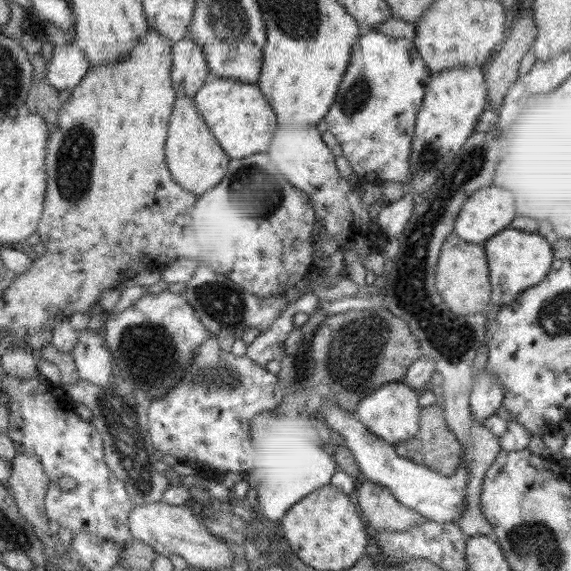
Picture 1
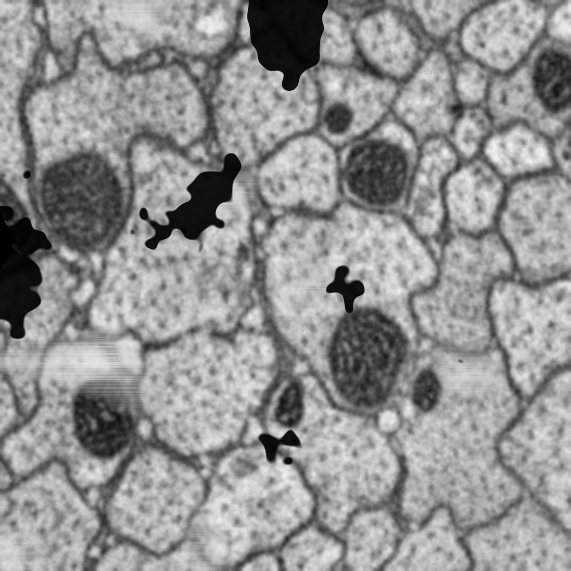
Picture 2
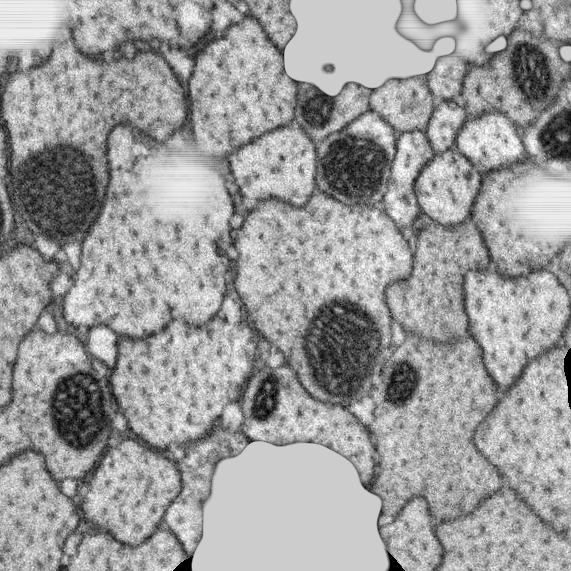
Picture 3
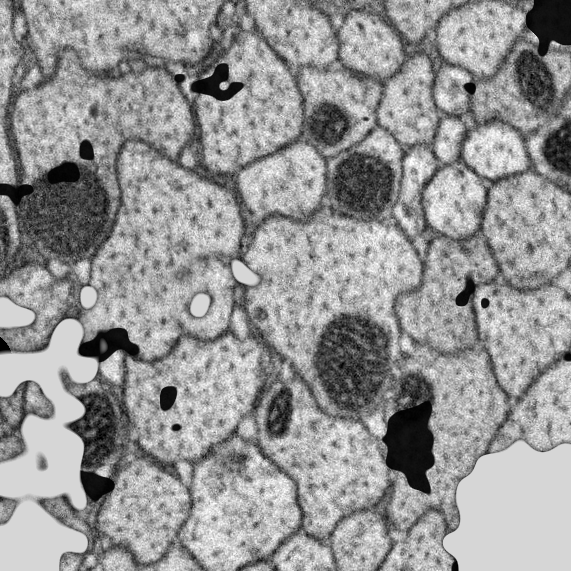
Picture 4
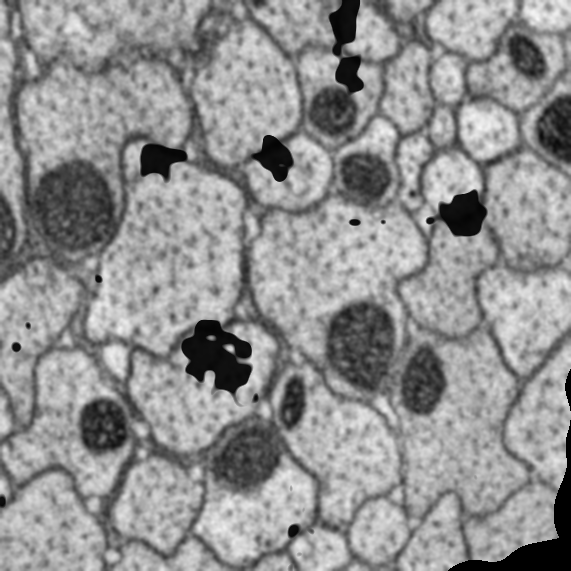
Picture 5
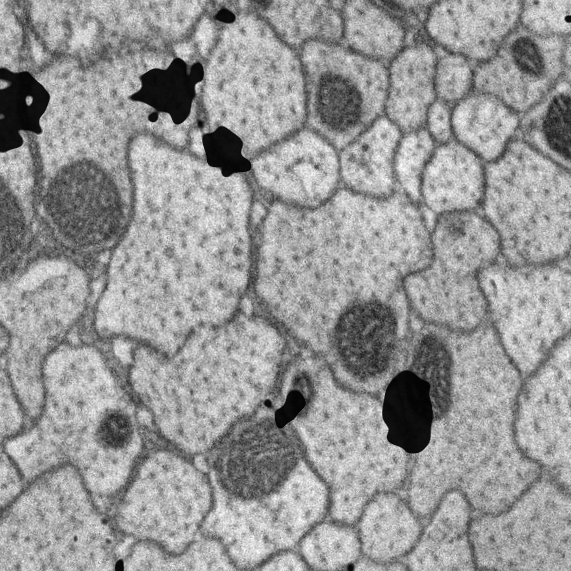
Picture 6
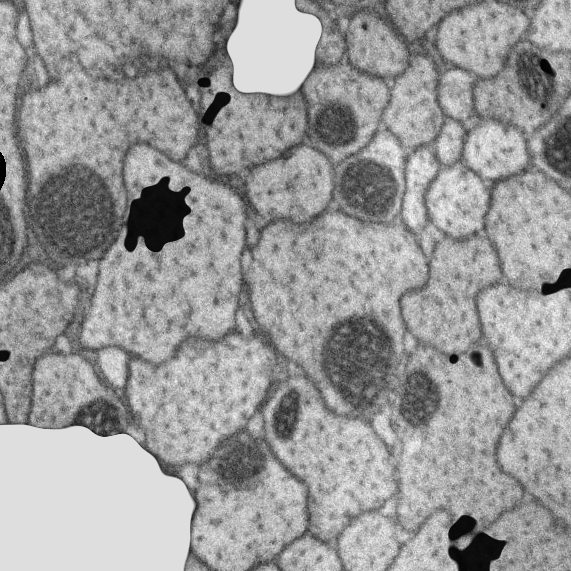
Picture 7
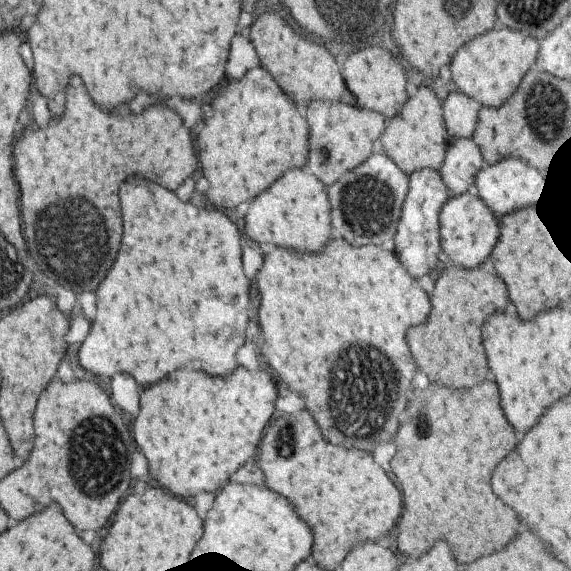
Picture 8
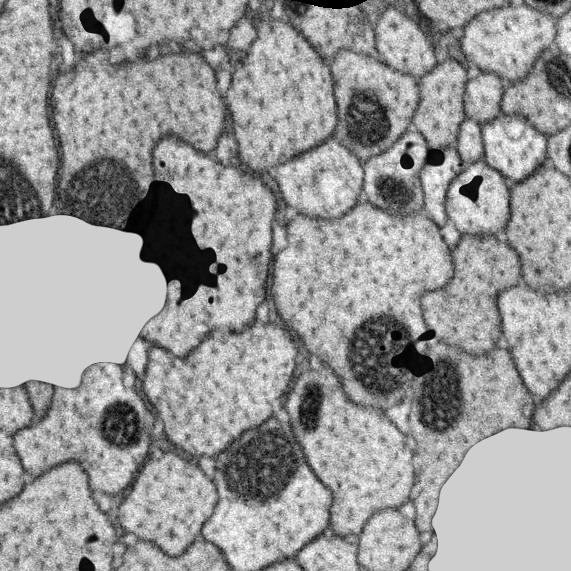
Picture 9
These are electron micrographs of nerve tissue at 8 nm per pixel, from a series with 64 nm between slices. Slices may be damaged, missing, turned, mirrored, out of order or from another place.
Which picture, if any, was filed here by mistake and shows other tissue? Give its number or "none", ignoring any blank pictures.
1

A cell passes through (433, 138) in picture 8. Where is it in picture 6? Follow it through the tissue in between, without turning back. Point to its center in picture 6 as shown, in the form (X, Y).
(411, 75)

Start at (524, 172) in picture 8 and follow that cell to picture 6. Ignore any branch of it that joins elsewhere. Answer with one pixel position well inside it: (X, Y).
(481, 123)

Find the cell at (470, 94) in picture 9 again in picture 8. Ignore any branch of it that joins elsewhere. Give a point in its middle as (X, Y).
(460, 112)

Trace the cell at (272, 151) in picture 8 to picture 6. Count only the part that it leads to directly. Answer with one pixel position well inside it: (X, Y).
(253, 92)

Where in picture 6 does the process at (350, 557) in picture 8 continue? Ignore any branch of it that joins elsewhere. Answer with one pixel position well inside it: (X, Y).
(387, 530)

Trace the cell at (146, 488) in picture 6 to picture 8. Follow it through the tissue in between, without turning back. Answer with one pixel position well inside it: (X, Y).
(153, 536)

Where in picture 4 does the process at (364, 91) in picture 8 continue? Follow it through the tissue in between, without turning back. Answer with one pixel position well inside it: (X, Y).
(367, 46)

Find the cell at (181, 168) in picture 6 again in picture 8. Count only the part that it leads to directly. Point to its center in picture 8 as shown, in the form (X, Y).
(177, 288)

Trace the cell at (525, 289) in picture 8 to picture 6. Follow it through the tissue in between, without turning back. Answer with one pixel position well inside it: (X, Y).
(536, 207)

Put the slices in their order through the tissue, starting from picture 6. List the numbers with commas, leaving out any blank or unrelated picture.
6, 9, 5, 7, 4, 3, 2, 8

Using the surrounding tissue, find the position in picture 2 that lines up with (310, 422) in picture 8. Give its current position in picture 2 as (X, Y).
(315, 392)

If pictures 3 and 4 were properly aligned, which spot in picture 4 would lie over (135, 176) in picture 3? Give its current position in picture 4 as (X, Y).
(143, 201)

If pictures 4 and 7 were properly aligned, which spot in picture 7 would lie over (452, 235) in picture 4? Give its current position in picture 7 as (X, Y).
(458, 243)

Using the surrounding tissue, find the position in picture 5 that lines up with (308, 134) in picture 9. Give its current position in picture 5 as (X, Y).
(274, 120)

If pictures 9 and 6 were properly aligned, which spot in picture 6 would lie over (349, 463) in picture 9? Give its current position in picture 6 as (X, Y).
(343, 457)

